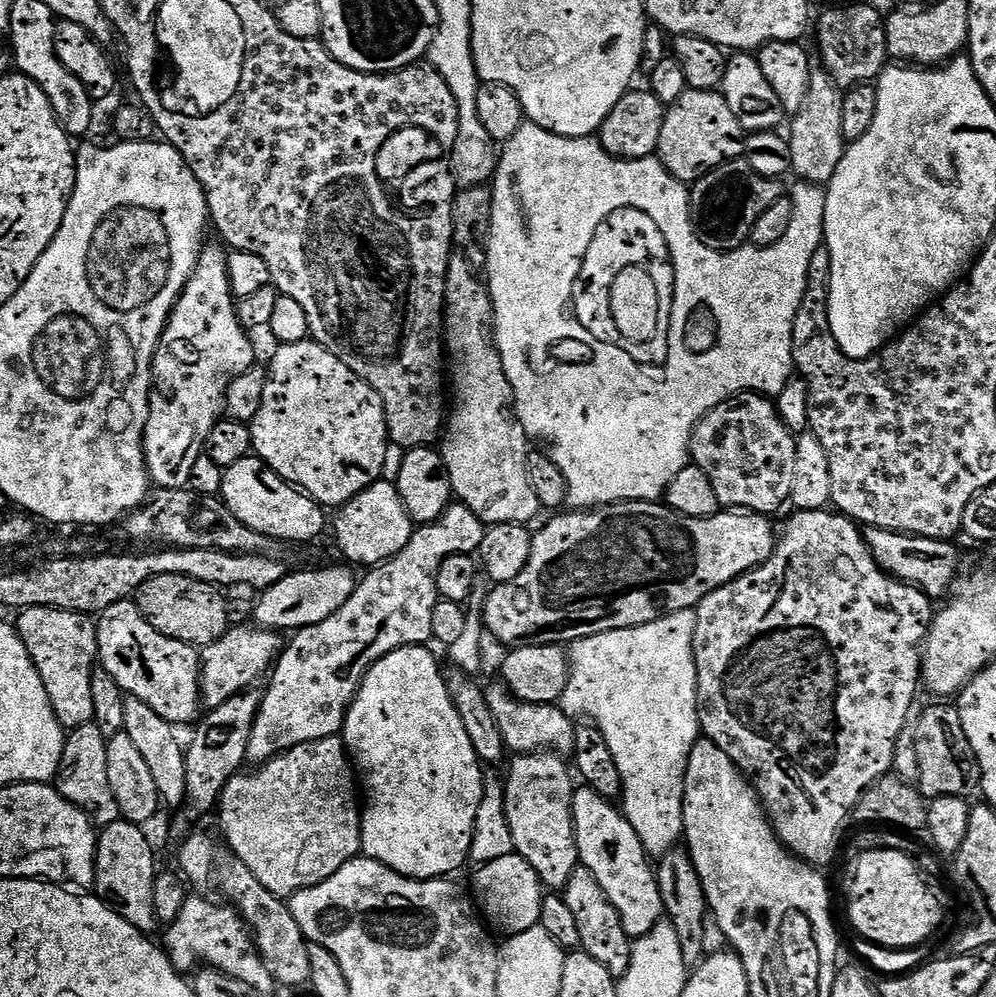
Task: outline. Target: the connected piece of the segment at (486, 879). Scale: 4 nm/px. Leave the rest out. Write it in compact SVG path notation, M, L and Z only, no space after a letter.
M513 852L481 865L476 872L472 896L481 919L491 933L509 938L539 925L544 888L525 859Z

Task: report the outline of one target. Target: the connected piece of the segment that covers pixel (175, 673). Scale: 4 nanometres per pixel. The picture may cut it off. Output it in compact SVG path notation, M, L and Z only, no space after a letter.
M131 599L118 602L99 613L96 620L96 651L99 667L104 668L114 682L118 682L125 697L133 696L146 702L146 706L150 706L154 714L162 714L166 722L173 726L191 725L201 715L199 651L186 642L158 634L158 630L142 618L138 606Z

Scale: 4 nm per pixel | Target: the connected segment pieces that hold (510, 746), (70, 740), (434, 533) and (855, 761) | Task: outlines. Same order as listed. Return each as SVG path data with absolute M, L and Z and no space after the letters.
M495 682L483 689L484 702L487 704L494 722L504 739L504 747L512 754L529 752L574 753L574 734L577 725L573 717L567 716L556 704L531 704L516 699L503 683Z
M94 723L78 726L67 733L60 765L56 771L54 787L78 810L92 819L93 825L107 826L121 819L118 802L114 802L114 790L110 790L110 774L106 774L106 746L108 737Z
M459 502L449 504L448 509L436 519L436 523L417 527L410 542L406 542L406 546L393 560L387 560L384 564L375 565L371 570L365 571L368 573L359 577L354 594L350 594L346 606L342 606L338 614L330 614L326 622L299 629L289 644L287 641L270 673L272 685L266 690L263 689L260 709L248 743L248 760L259 766L268 763L281 752L290 751L294 746L340 736L348 708L372 664L394 650L424 646L432 640L430 625L438 599L438 566L442 566L442 562L454 554L467 556L475 553L485 531L486 525L466 505Z
M799 510L791 513L793 516L788 520L788 529L779 533L776 548L770 554L770 558L766 558L766 562L762 562L756 568L751 568L749 572L744 572L736 580L731 580L729 584L724 584L718 590L714 590L710 594L706 594L706 598L702 598L702 602L696 605L694 611L696 621L694 622L694 642L692 643L692 653L694 654L694 662L696 663L696 713L700 719L701 733L710 741L714 742L714 746L718 746L718 750L722 750L726 754L726 758L730 758L730 762L734 762L734 766L740 769L745 780L752 785L752 789L756 791L760 798L760 803L764 805L764 811L771 823L772 831L776 833L781 844L792 853L793 856L801 859L806 864L813 866L824 866L820 864L828 864L836 856L836 843L840 840L840 827L844 824L844 819L851 817L856 810L856 804L862 797L864 791L869 786L882 779L883 776L889 775L893 771L892 763L894 762L894 746L898 742L898 738L904 729L906 722L906 714L910 714L910 706L917 703L916 687L919 689L922 684L922 649L924 639L928 636L928 631L932 625L932 617L934 615L933 601L924 593L921 588L915 588L912 584L906 584L902 580L896 580L893 576L889 576L887 572L883 572L878 566L878 562L873 558L868 543L863 538L861 529L855 520L849 520L847 516L835 510L821 510L819 512L801 512Z

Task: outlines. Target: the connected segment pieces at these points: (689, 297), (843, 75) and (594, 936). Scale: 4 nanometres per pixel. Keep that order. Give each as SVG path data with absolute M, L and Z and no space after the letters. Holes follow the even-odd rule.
M526 122L509 140L503 141L502 151L496 161L496 175L491 181L490 187L492 190L492 221L490 222L490 234L488 235L488 263L486 265L488 276L486 275L486 283L488 285L488 293L492 295L496 345L500 351L502 366L506 370L506 378L512 387L512 403L516 410L516 416L525 432L531 434L535 439L537 436L538 439L552 444L550 455L552 461L558 466L558 470L562 470L562 478L566 480L566 486L568 487L568 504L573 509L601 508L604 504L621 504L623 500L659 501L667 493L670 482L674 482L674 478L678 478L678 474L682 474L682 470L689 467L688 447L690 446L690 438L694 429L700 425L700 419L707 412L717 408L722 401L730 399L731 396L737 396L740 392L759 392L761 396L776 398L780 395L783 388L787 386L789 380L793 379L792 331L794 330L794 314L798 314L798 306L802 302L804 291L808 285L810 258L814 258L814 250L818 250L824 244L824 219L826 218L826 198L828 193L821 185L796 182L796 185L790 188L794 214L790 214L790 227L786 229L786 235L782 237L782 242L778 242L774 246L766 246L765 248L745 246L736 248L733 252L715 252L698 239L696 231L692 229L692 211L688 201L690 195L689 185L685 181L670 175L655 155L647 156L641 160L617 160L616 157L610 155L601 146L599 139L596 138L559 136L553 132L547 132L542 126ZM652 236L661 236L664 239L665 246L668 248L652 248ZM652 268L660 276L668 275L668 284L672 287L672 313L668 316L668 345L664 348L664 360L652 360Z
M848 4L826 11L818 20L816 44L820 47L820 60L828 77L842 90L855 88L857 84L872 84L889 63L888 43L886 42L885 17L868 4Z
M578 867L574 874L570 874L570 882L566 882L562 895L566 907L574 914L583 952L590 954L590 958L595 958L601 966L606 966L612 976L624 976L630 966L633 941L626 930L622 930L622 918L618 910L614 910L610 898L606 898L606 890L598 886L598 879L587 868Z

